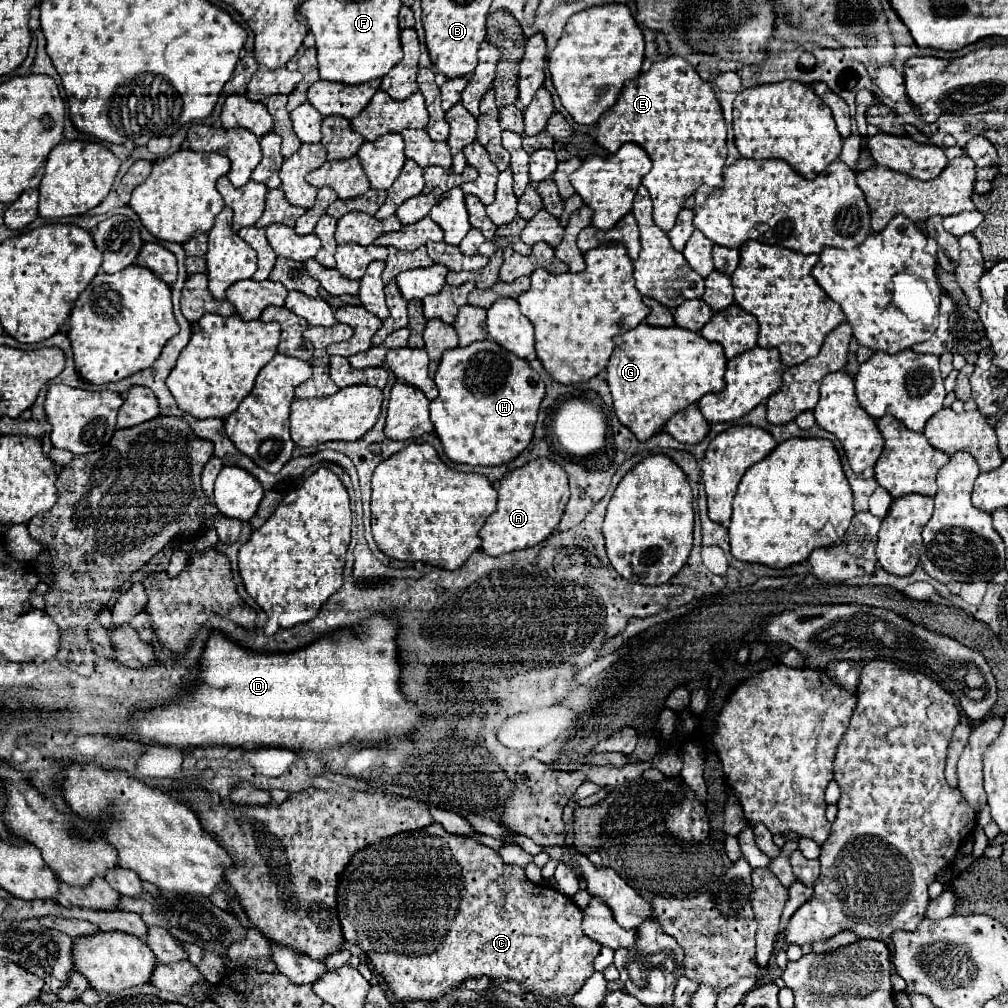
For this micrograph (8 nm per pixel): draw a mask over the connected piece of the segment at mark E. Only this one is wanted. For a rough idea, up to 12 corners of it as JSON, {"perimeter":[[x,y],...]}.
{"perimeter":[[683,57],[625,83],[597,143],[653,161],[671,231],[699,185],[721,189],[721,105]]}

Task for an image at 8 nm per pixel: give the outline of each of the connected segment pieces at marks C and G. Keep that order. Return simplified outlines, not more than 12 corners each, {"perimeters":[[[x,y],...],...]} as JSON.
{"perimeters":[[[439,823],[353,855],[341,933],[399,999],[571,997],[583,911]],[[647,323],[617,335],[607,383],[647,441],[725,389],[723,347]]]}

